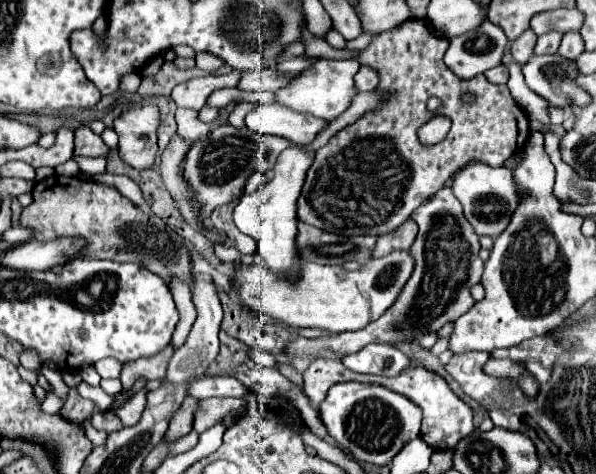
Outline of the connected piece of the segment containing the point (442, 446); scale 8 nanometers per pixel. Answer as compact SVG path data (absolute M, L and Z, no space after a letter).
M415 360L407 372L403 372L397 378L383 378L385 388L393 388L393 392L399 392L401 396L407 396L417 404L423 412L423 426L421 426L421 438L435 450L451 450L457 446L457 442L473 432L473 412L471 408L461 402L453 392L449 392L447 382L441 376L435 376L433 372L419 366Z

